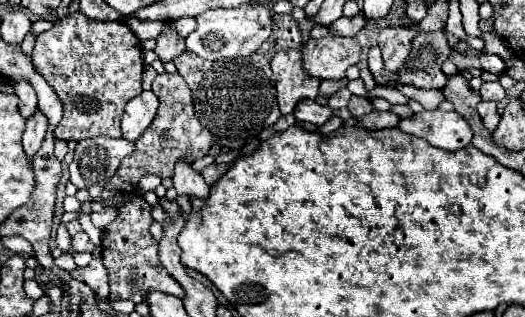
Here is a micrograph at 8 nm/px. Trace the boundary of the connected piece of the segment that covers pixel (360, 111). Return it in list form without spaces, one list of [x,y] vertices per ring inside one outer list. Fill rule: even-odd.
[[[352,95],[348,103],[348,109],[351,110],[353,116],[363,116],[363,114],[369,114],[373,110],[373,104],[363,97]]]

